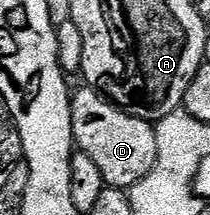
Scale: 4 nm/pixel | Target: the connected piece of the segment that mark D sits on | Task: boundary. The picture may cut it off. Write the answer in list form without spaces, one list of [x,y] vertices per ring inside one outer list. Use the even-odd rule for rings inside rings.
[[[92,88],[72,95],[73,140],[76,149],[95,162],[106,187],[128,191],[155,168],[157,132],[154,123],[131,116]]]

